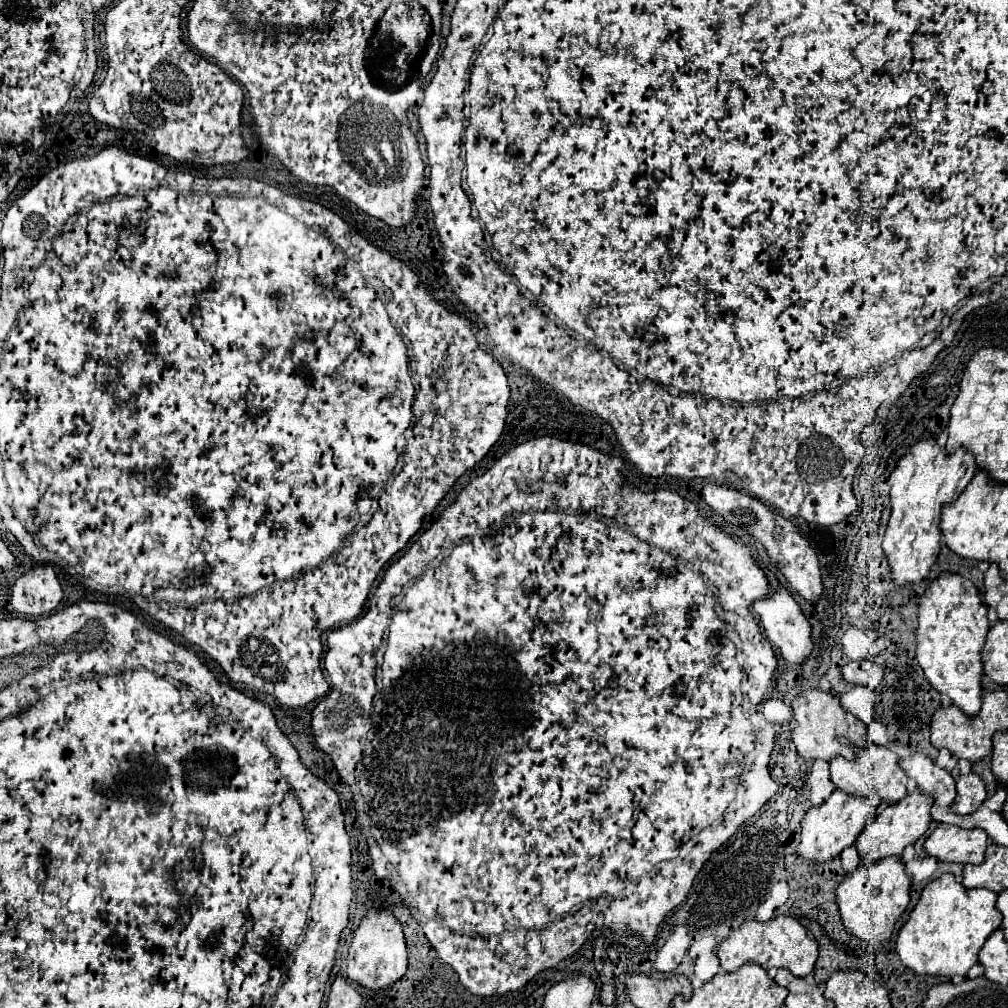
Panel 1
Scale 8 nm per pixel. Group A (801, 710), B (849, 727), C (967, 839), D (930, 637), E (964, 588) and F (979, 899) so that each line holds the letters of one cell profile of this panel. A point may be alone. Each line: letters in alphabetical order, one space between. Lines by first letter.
A B
C
D E
F

